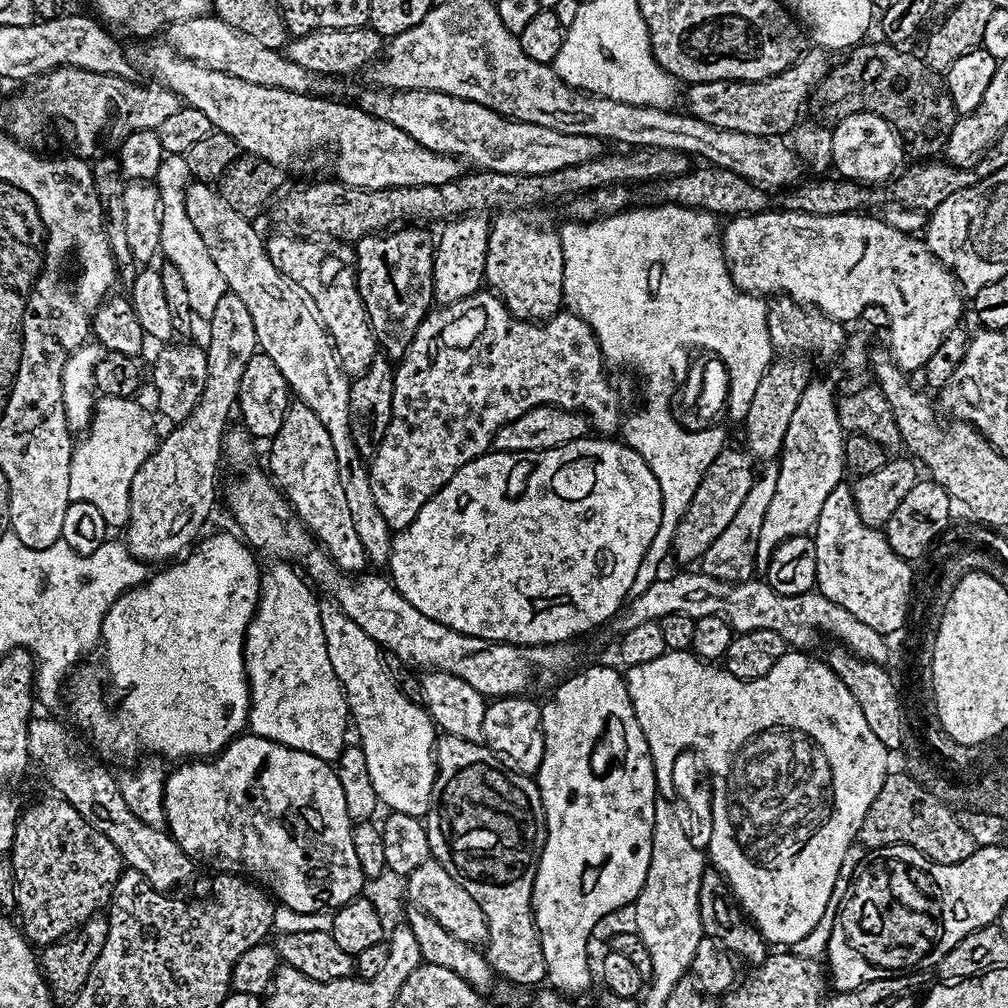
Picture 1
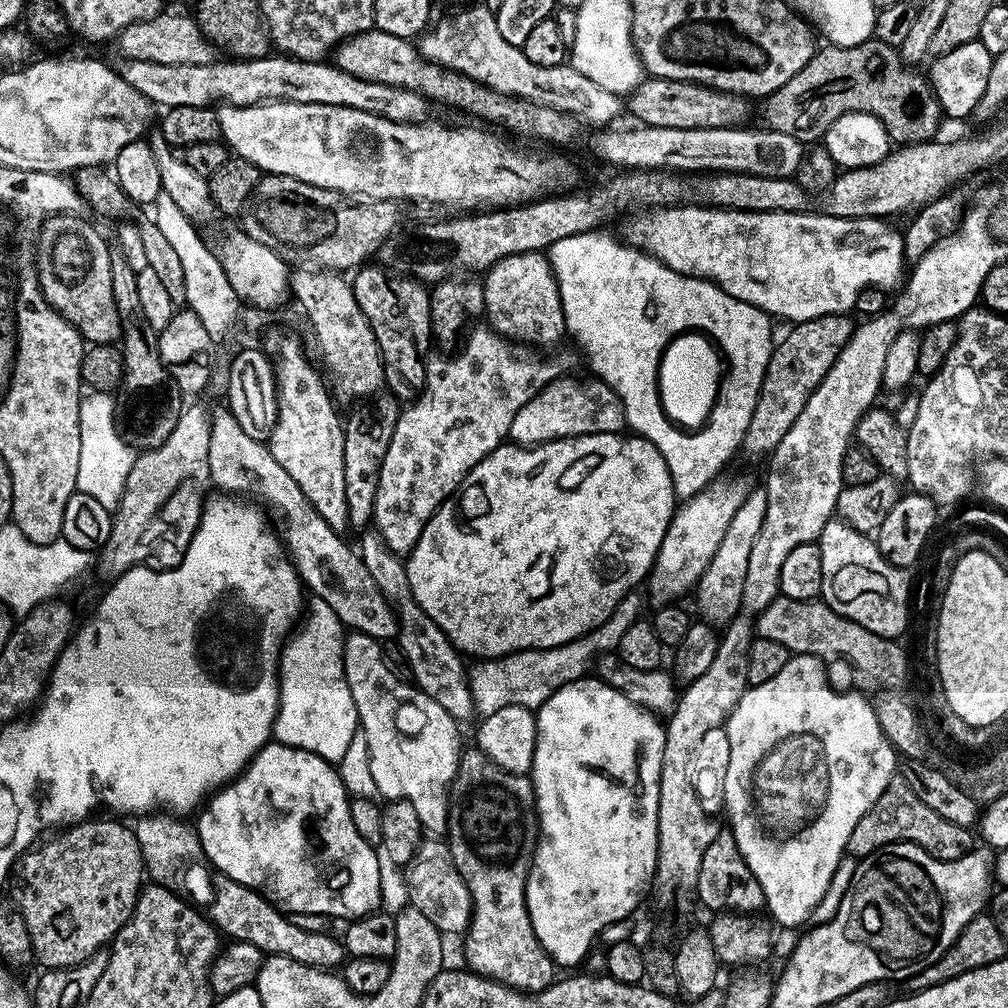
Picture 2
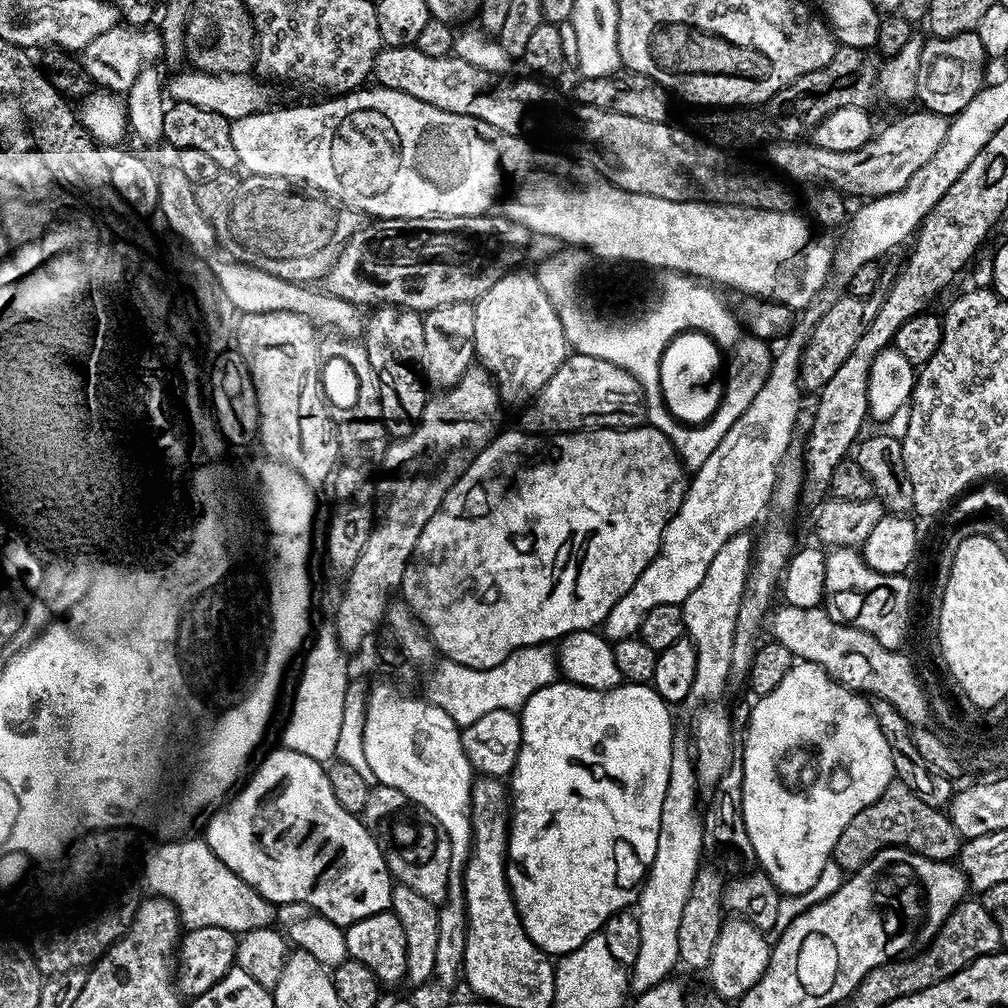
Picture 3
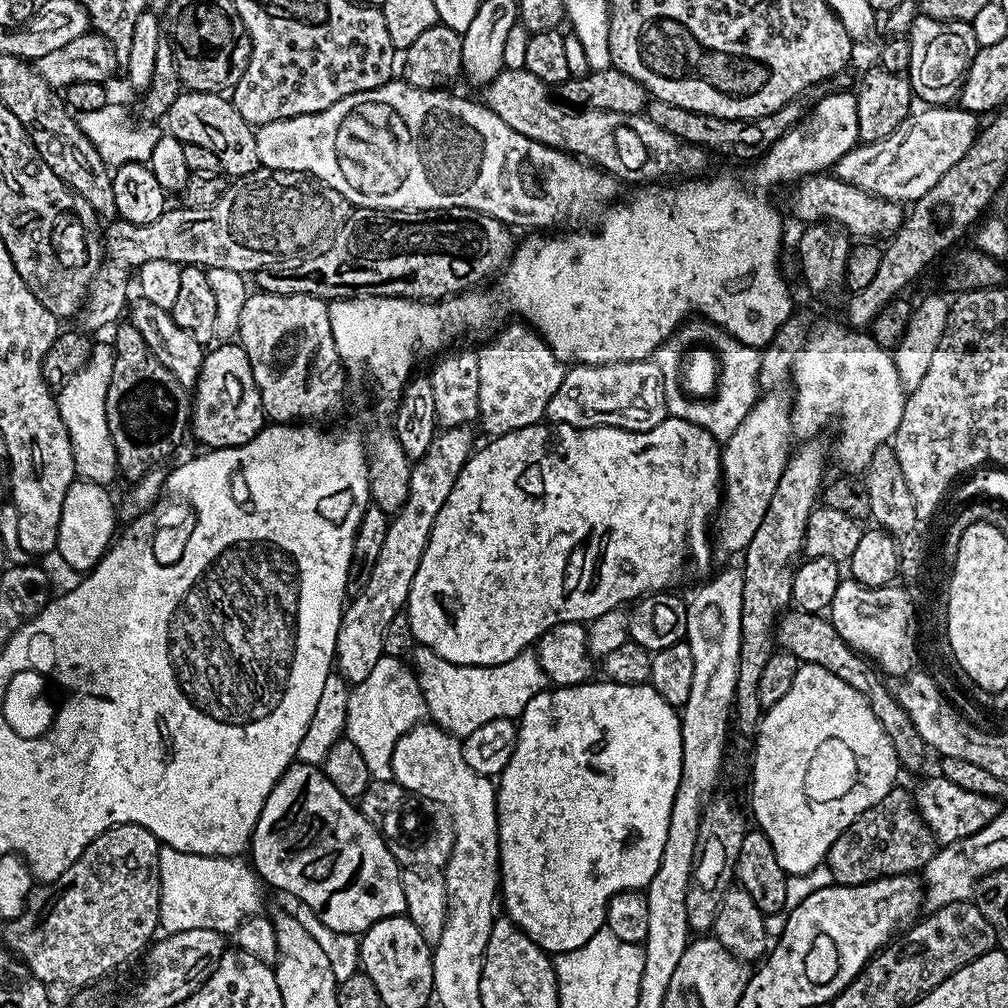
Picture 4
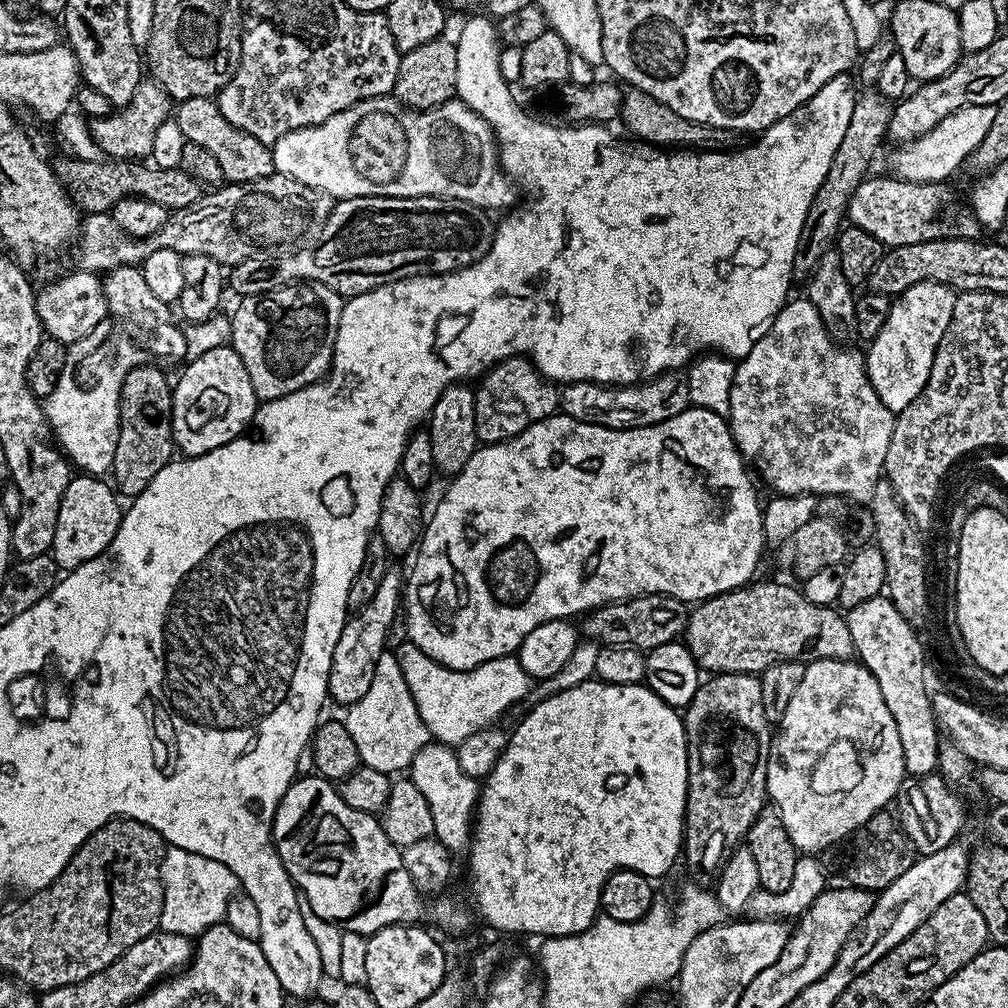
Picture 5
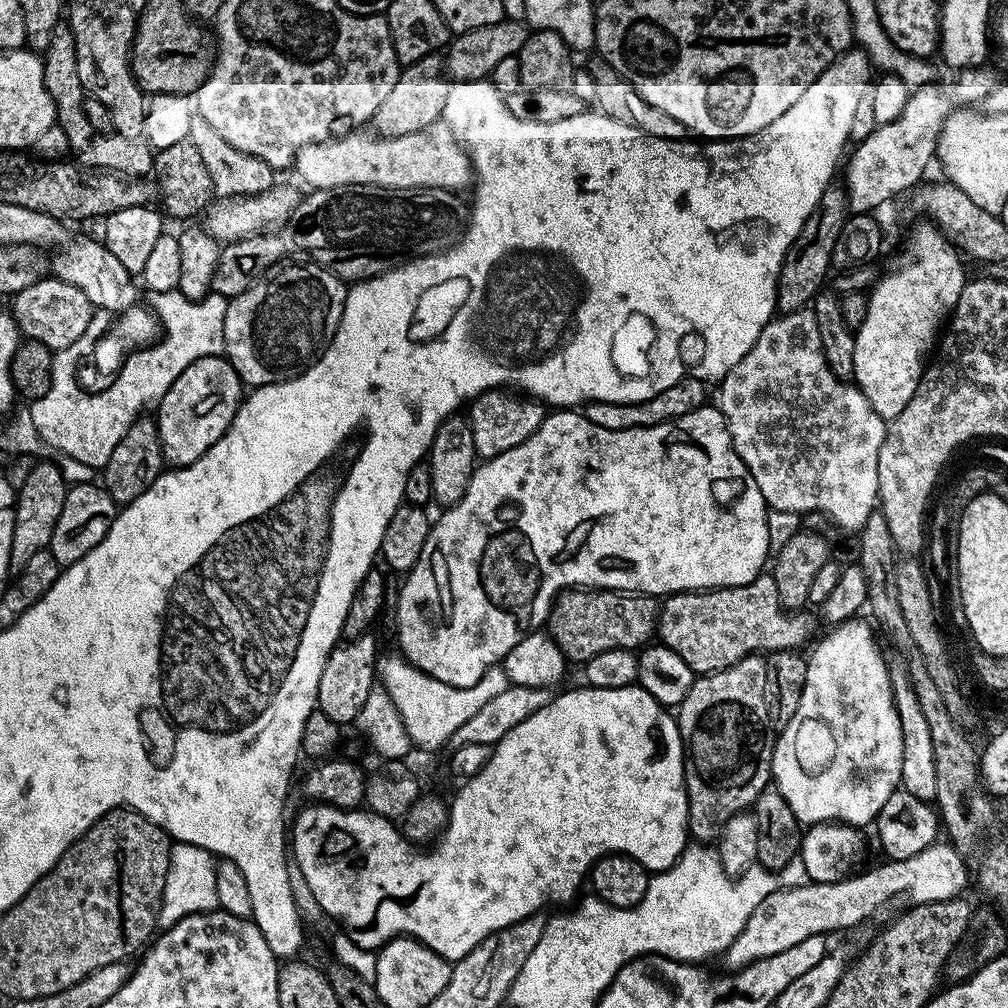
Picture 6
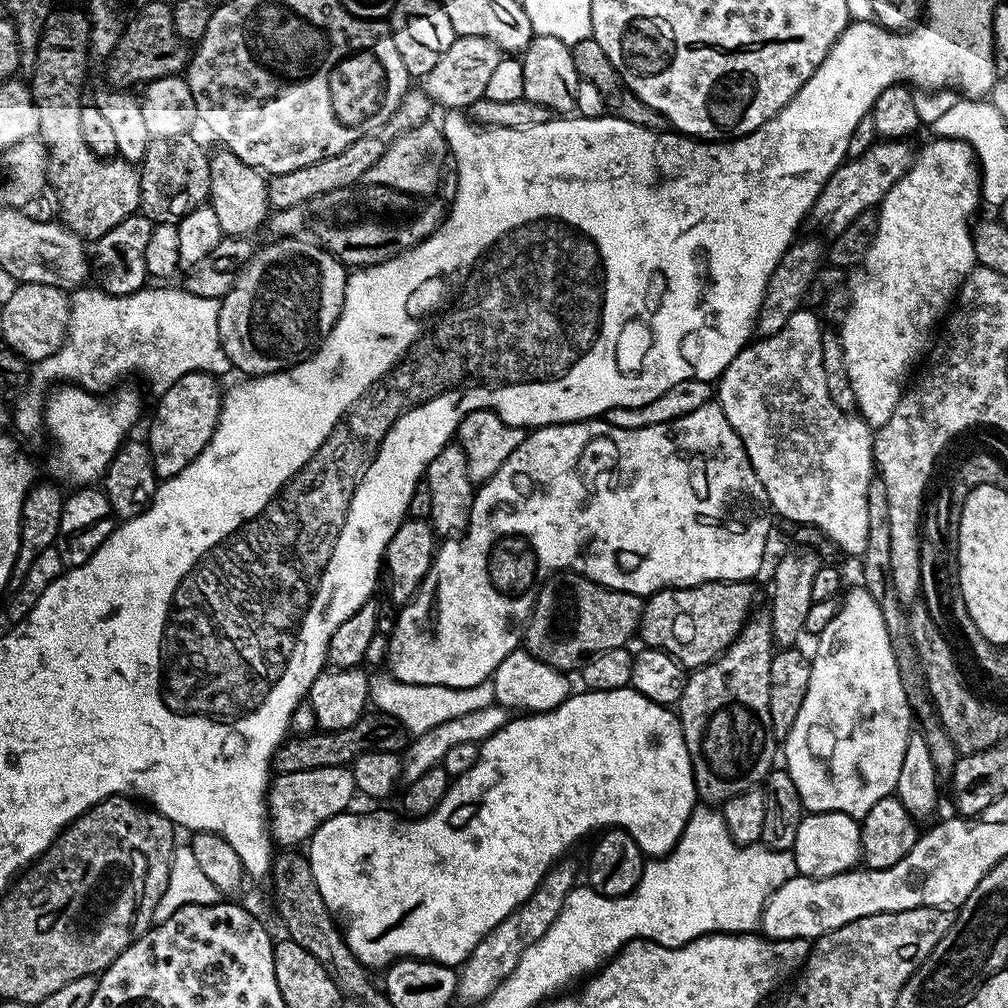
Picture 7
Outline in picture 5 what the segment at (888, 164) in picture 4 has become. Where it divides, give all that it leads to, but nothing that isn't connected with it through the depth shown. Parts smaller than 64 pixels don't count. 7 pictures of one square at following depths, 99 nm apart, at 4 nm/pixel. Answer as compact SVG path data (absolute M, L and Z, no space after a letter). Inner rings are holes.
M967 104L962 110L947 115L933 130L917 139L903 141L896 146L890 158L891 171L897 179L922 181L924 183L941 183L947 181L981 144L997 113L995 105L974 106Z

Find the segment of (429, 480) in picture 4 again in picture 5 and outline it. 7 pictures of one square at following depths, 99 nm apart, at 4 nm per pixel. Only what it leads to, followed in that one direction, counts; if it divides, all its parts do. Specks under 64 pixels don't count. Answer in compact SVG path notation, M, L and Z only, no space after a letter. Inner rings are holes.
M389 570L382 578L374 598L366 602L355 614L344 621L344 629L334 646L334 658L330 662L328 695L343 706L352 705L365 697L374 677L374 666L386 650L388 631L396 620L396 611L402 608L402 576Z

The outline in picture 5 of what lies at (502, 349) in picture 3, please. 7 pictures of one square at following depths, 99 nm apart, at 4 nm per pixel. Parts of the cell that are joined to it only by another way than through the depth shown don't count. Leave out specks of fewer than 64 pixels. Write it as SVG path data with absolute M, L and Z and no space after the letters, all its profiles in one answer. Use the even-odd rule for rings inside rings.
M512 356L488 369L475 385L474 391L476 438L481 445L497 444L514 438L534 422L557 415L560 406L560 388L540 375L532 361L522 356Z

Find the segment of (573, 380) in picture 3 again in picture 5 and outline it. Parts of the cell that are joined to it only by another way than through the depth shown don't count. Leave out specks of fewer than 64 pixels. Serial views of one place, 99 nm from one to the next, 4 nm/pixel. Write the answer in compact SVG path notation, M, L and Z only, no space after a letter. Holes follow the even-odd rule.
M669 370L652 380L631 386L595 384L589 380L565 384L560 388L559 411L578 422L607 428L645 428L666 422L690 407L688 382L683 375Z

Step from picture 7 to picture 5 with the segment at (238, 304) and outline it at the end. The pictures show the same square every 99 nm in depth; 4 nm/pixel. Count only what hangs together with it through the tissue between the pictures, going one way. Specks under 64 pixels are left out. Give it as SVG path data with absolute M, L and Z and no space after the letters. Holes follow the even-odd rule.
M300 282L295 286L273 288L271 292L261 296L245 296L239 301L236 313L231 313L230 316L230 346L236 351L238 358L242 358L246 374L250 374L257 401L277 400L286 394L294 394L328 375L344 302L345 297L330 290L330 286L315 282Z

